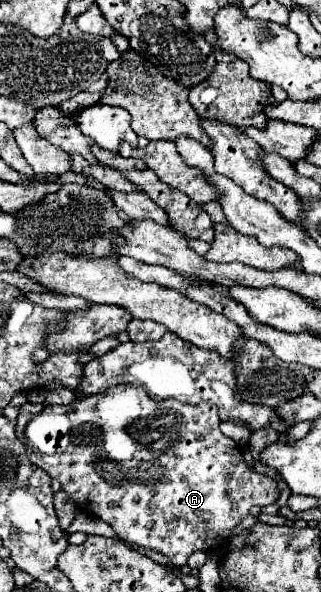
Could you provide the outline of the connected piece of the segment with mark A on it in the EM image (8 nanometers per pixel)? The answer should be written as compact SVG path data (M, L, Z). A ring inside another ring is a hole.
M116 385L106 389L106 393L98 393L98 395L90 395L84 399L76 399L70 405L48 405L44 407L42 413L38 413L28 425L26 425L26 449L28 449L28 459L32 465L40 467L42 471L46 471L52 479L62 483L62 489L66 493L70 493L70 497L74 497L74 503L84 511L90 513L102 521L106 521L122 539L126 539L128 543L136 543L154 551L164 553L174 565L184 567L186 559L190 553L202 549L206 553L216 551L220 545L228 543L228 537L232 533L232 529L250 513L252 505L270 505L276 503L280 497L280 489L278 483L272 477L266 477L262 473L250 471L248 465L244 463L242 451L238 447L238 443L234 443L230 437L226 437L220 429L220 419L218 419L218 409L212 401L202 401L198 405L186 405L180 403L176 399L164 399L164 401L154 401L148 397L146 389L142 385Z

